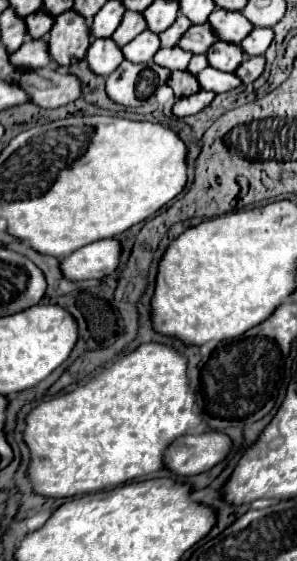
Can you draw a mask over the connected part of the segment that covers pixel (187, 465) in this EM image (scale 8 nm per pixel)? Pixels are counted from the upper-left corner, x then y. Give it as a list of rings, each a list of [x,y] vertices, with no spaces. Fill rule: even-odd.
[[[217,430],[203,434],[181,436],[167,450],[167,468],[179,476],[193,476],[211,470],[215,464],[223,462],[233,448],[233,440]]]

